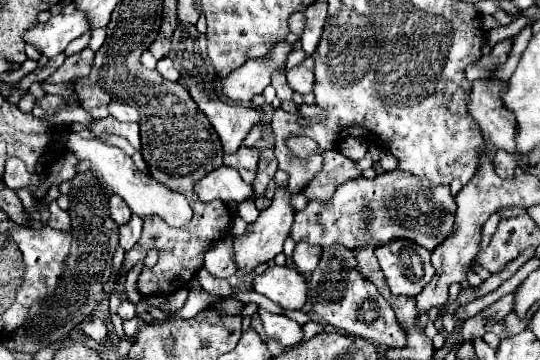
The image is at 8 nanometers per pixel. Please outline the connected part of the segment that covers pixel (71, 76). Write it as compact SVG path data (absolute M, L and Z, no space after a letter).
M90 47L82 49L80 53L74 53L70 57L66 57L64 65L60 69L56 69L46 81L48 83L74 83L80 77L86 77L92 69L92 59L94 59L94 51Z

